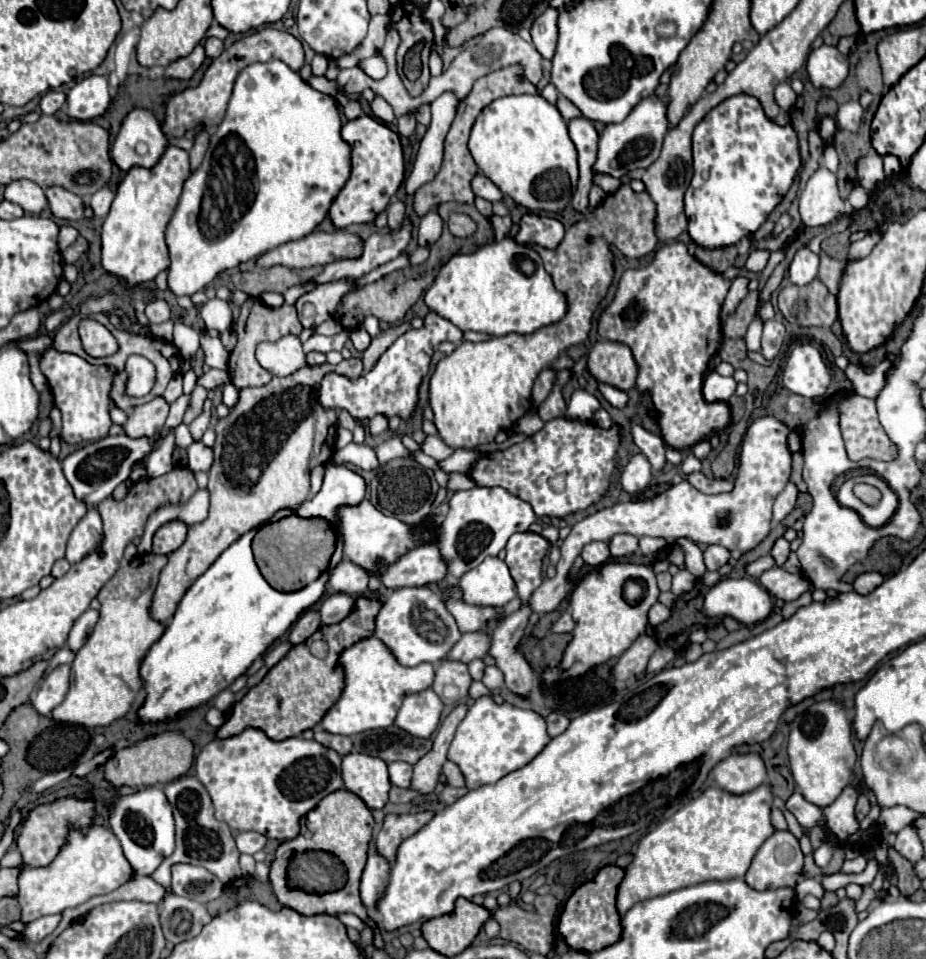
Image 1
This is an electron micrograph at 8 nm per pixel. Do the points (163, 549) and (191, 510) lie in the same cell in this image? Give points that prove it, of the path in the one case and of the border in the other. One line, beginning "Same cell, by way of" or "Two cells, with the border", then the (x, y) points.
Two cells, with the border (151, 552), (154, 535), (164, 523), (182, 521), (182, 523), (189, 526)

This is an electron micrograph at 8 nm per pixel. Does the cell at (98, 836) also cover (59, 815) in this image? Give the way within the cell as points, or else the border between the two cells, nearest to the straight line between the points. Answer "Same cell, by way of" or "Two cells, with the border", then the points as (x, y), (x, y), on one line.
Two cells, with the border (23, 866), (45, 867), (49, 865), (67, 843), (66, 835), (68, 835), (68, 831), (71, 828), (86, 830), (93, 822)

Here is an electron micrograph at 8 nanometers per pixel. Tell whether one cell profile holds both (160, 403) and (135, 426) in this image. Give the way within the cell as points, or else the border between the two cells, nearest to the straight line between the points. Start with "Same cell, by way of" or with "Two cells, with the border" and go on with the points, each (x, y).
Same cell, by way of (145, 415)

